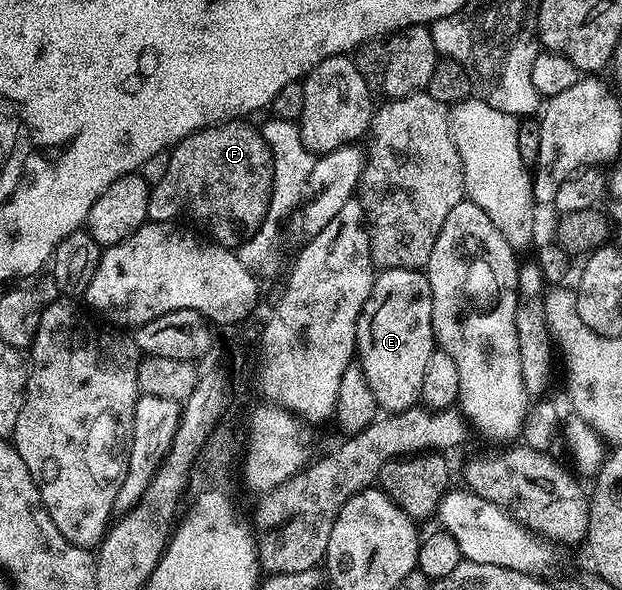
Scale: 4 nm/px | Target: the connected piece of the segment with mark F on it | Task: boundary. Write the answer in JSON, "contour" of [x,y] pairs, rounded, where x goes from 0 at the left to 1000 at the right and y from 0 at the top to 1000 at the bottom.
{"contour":[[[383,202],[363,205],[362,214],[346,210],[339,217],[325,217],[320,224],[309,224],[289,244],[273,253],[267,266],[268,286],[251,312],[248,307],[243,319],[238,375],[275,376],[288,369],[281,366],[302,366],[304,371],[315,373],[322,380],[318,381],[322,388],[334,386],[334,398],[347,412],[373,424],[384,419],[378,407],[386,414],[402,407],[397,393],[405,393],[410,400],[416,390],[410,380],[416,385],[423,380],[418,373],[410,373],[410,359],[416,359],[416,366],[428,368],[431,349],[436,346],[439,268],[421,222],[397,208],[404,207]]]}

